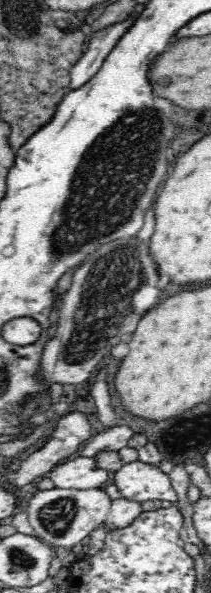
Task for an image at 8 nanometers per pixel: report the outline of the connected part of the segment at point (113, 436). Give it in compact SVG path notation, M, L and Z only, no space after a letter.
M124 422L104 428L98 434L91 436L79 451L74 453L74 456L83 456L94 458L100 451L103 450L119 450L127 445L127 441L131 439L134 431Z

